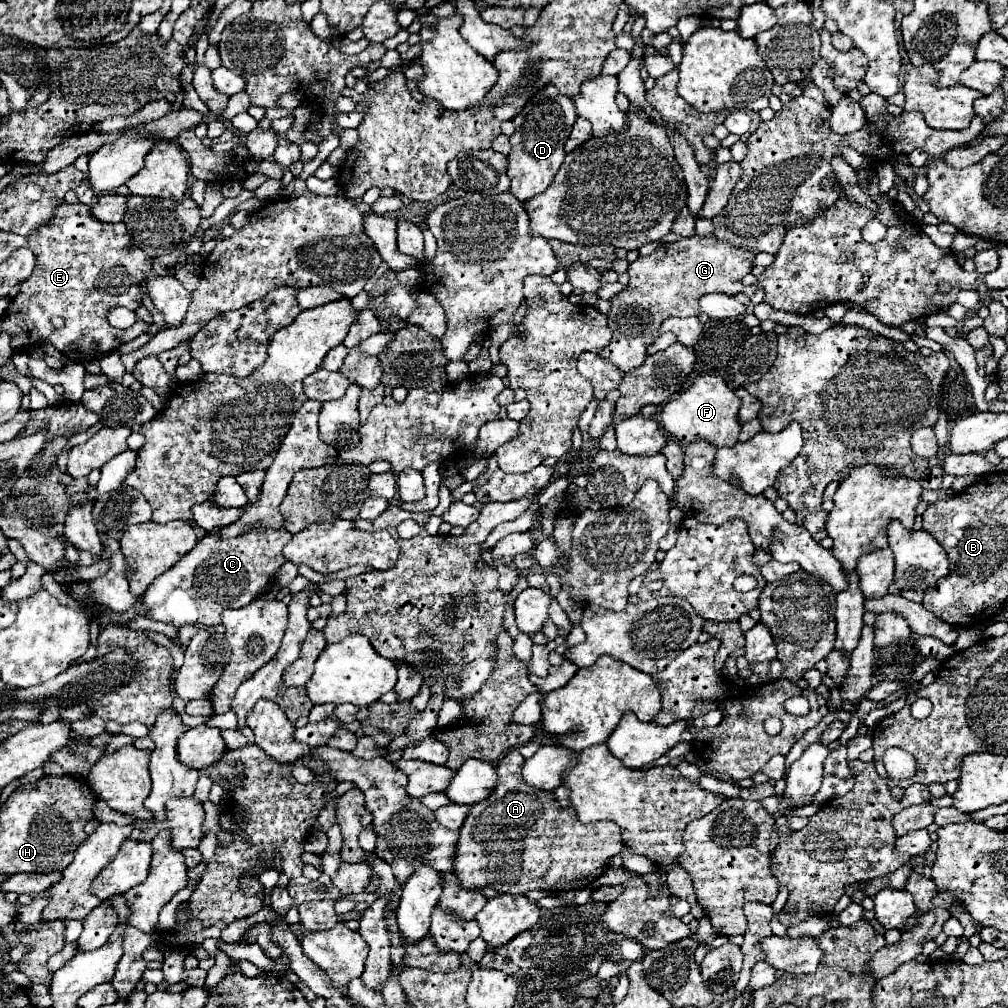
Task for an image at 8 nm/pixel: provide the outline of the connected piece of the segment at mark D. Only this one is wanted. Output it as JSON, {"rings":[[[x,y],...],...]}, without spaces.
{"rings":[[[548,85],[548,89],[536,93],[536,99],[532,99],[524,107],[524,113],[518,113],[518,117],[514,119],[516,131],[510,135],[512,151],[508,155],[508,177],[512,181],[510,193],[518,201],[524,203],[526,199],[546,191],[546,187],[552,183],[566,157],[564,143],[570,137],[576,117],[578,115],[572,99],[560,95],[554,85]]]}

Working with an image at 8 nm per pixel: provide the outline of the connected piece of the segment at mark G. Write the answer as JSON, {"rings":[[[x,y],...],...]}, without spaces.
{"rings":[[[686,237],[674,243],[660,243],[654,253],[638,257],[634,263],[628,267],[630,283],[628,289],[620,291],[616,297],[610,299],[610,313],[608,313],[608,327],[612,329],[612,341],[608,347],[600,351],[600,355],[606,361],[616,363],[624,373],[640,367],[646,357],[648,345],[660,335],[660,325],[664,319],[672,315],[688,317],[688,315],[698,315],[700,305],[698,299],[706,293],[726,293],[726,295],[736,295],[744,289],[742,277],[748,275],[754,269],[754,257],[756,251],[746,251],[736,245],[730,245],[728,241],[718,241],[718,237]]]}

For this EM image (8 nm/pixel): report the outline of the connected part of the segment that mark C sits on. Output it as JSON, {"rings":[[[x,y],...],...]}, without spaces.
{"rings":[[[268,527],[250,529],[248,533],[242,533],[240,537],[232,537],[232,539],[224,539],[218,529],[208,531],[198,541],[196,549],[192,549],[192,553],[188,553],[188,557],[184,557],[184,561],[178,561],[172,569],[168,569],[164,575],[160,575],[148,587],[148,591],[142,597],[142,603],[150,607],[148,617],[154,621],[170,623],[174,627],[182,627],[182,625],[214,627],[214,625],[220,625],[220,613],[224,609],[240,609],[240,607],[248,605],[250,601],[254,601],[254,597],[258,597],[262,593],[264,587],[268,587],[274,581],[274,575],[286,563],[282,549],[284,549],[284,545],[288,545],[290,539],[292,539],[292,535],[286,529],[268,529]]]}

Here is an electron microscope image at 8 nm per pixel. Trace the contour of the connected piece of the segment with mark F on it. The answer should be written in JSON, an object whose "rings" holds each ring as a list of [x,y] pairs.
{"rings":[[[700,375],[688,389],[678,393],[674,401],[666,403],[660,409],[658,419],[672,437],[676,437],[678,441],[686,439],[686,445],[702,439],[716,447],[734,447],[738,443],[738,435],[742,429],[738,419],[738,409],[740,409],[740,399],[724,383],[722,377]]]}

